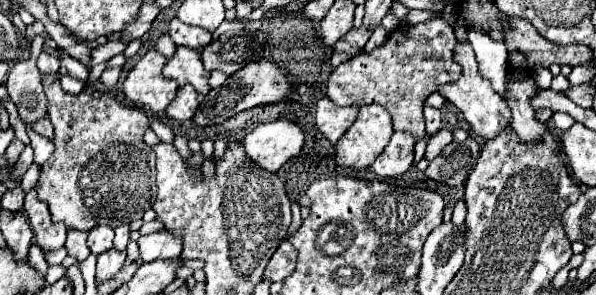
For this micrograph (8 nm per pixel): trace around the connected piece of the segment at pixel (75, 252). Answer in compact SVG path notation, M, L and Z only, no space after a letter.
M68 228L66 250L68 250L68 256L84 260L90 254L90 248L86 246L86 232L80 232L76 228Z

